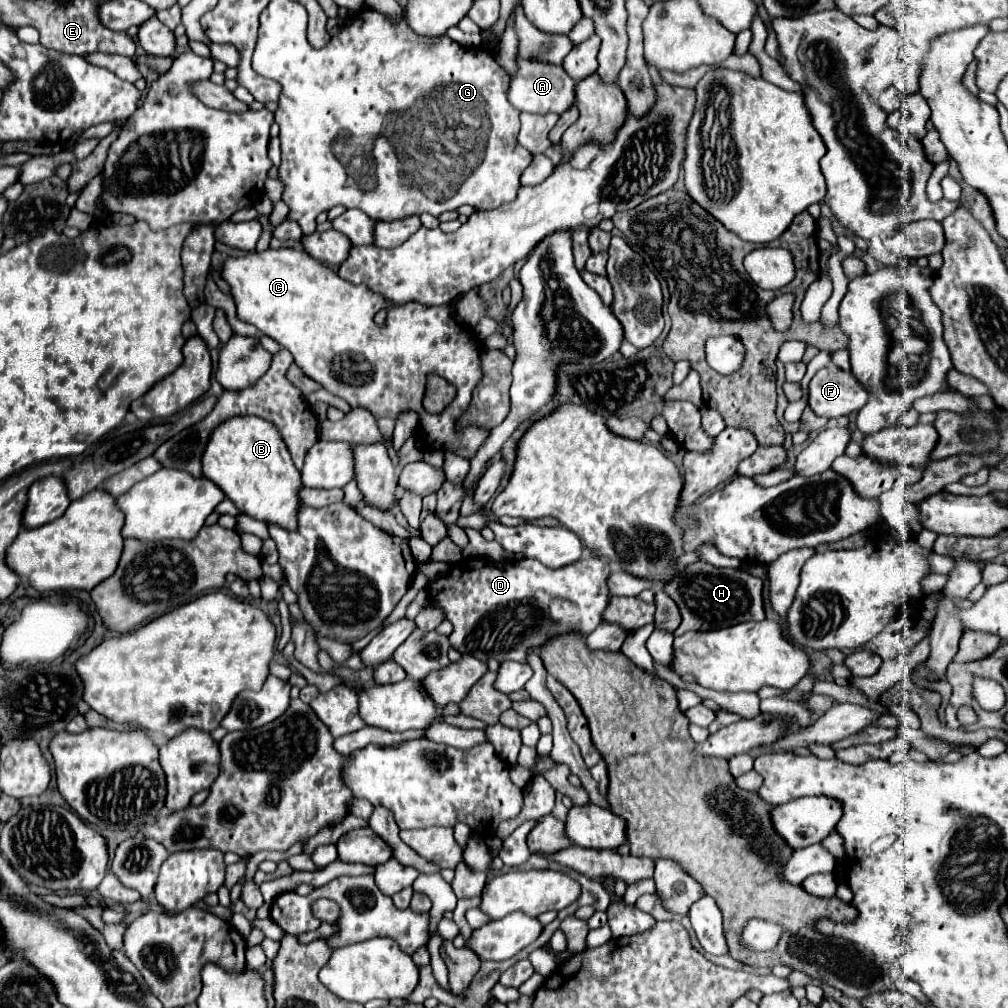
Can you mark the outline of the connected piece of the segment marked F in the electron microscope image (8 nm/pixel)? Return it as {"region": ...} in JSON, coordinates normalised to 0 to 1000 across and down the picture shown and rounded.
{"region":[[[820,362],[803,378],[803,404],[813,414],[834,414],[852,408],[860,400],[858,384],[840,368]]]}

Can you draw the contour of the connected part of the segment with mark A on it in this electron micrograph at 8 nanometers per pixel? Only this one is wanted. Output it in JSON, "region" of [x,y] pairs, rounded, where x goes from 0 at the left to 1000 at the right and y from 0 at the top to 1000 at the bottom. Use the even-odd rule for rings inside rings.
{"region":[[[513,55],[513,70],[507,74],[503,98],[509,106],[521,112],[559,112],[570,100],[570,80],[559,70],[559,64],[535,63],[535,59],[519,59]]]}

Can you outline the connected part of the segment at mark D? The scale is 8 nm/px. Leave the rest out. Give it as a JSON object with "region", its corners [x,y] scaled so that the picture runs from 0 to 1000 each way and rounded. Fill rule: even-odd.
{"region":[[[578,553],[566,561],[555,564],[543,564],[533,555],[517,555],[517,557],[489,557],[489,555],[459,555],[451,559],[443,570],[436,572],[430,578],[428,596],[436,596],[441,604],[443,614],[449,618],[449,628],[445,630],[447,640],[457,650],[471,650],[471,654],[483,656],[485,652],[499,656],[515,656],[523,658],[523,650],[545,638],[545,634],[561,628],[584,630],[594,618],[596,608],[604,594],[602,574],[604,559],[592,553]]]}

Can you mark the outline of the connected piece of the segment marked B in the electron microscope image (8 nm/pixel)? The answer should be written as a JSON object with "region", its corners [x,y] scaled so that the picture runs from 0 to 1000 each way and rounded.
{"region":[[[231,414],[217,422],[201,449],[201,469],[233,499],[233,503],[255,517],[273,519],[293,527],[295,507],[301,501],[297,487],[301,485],[299,469],[291,461],[289,451],[277,428],[257,414]]]}

